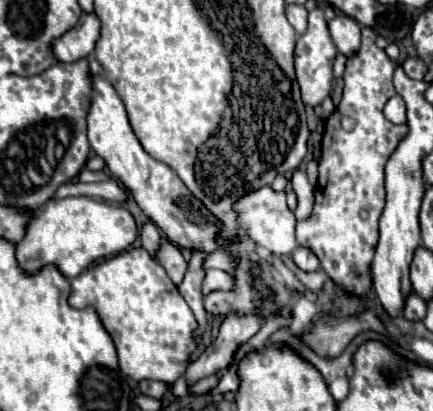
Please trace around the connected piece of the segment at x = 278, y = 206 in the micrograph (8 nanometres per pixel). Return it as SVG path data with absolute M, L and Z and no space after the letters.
M262 187L258 191L252 191L248 195L244 195L242 199L238 199L236 203L236 211L240 213L240 225L242 229L262 247L266 247L272 255L290 255L298 243L294 237L294 225L296 225L296 217L294 213L288 209L286 205L286 195L284 193L276 193L270 187Z

